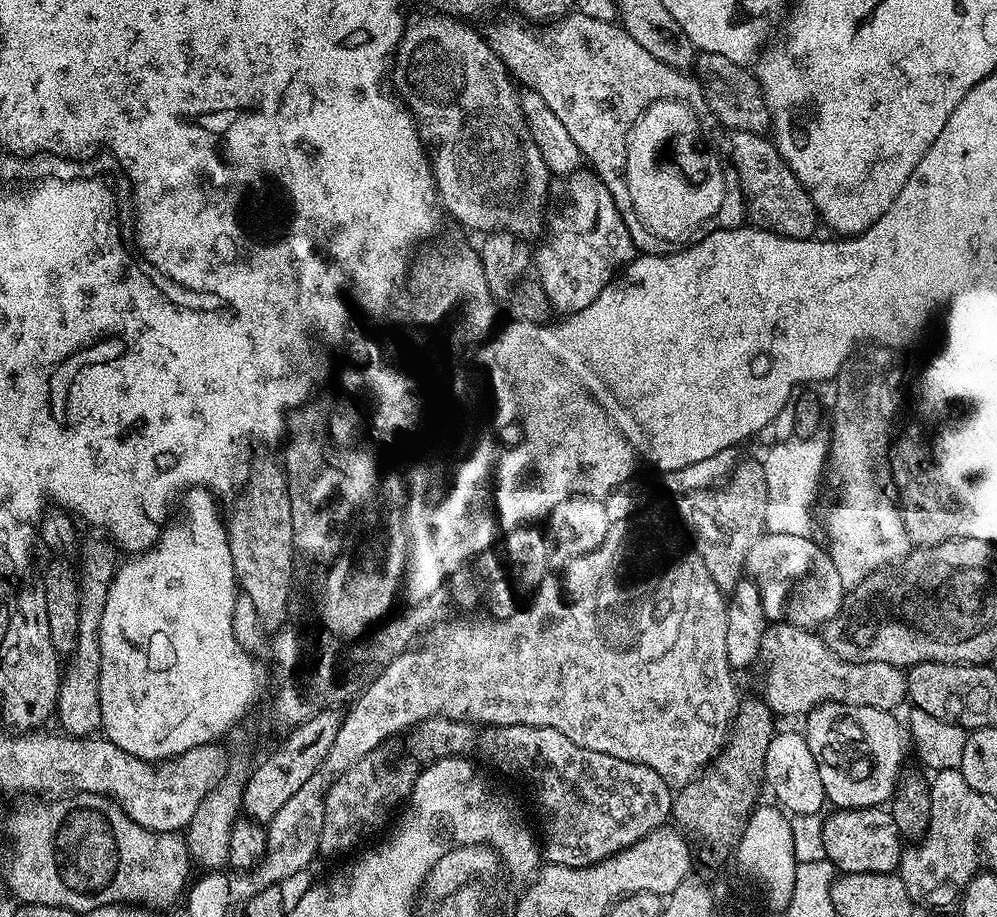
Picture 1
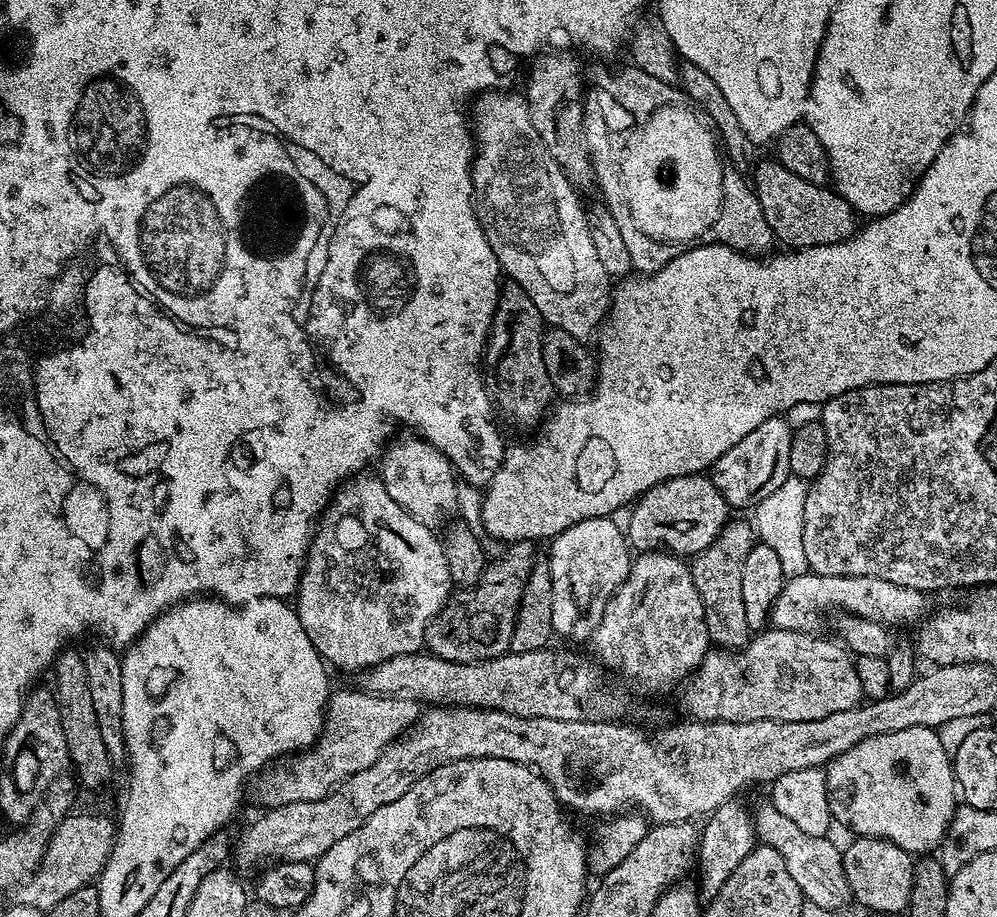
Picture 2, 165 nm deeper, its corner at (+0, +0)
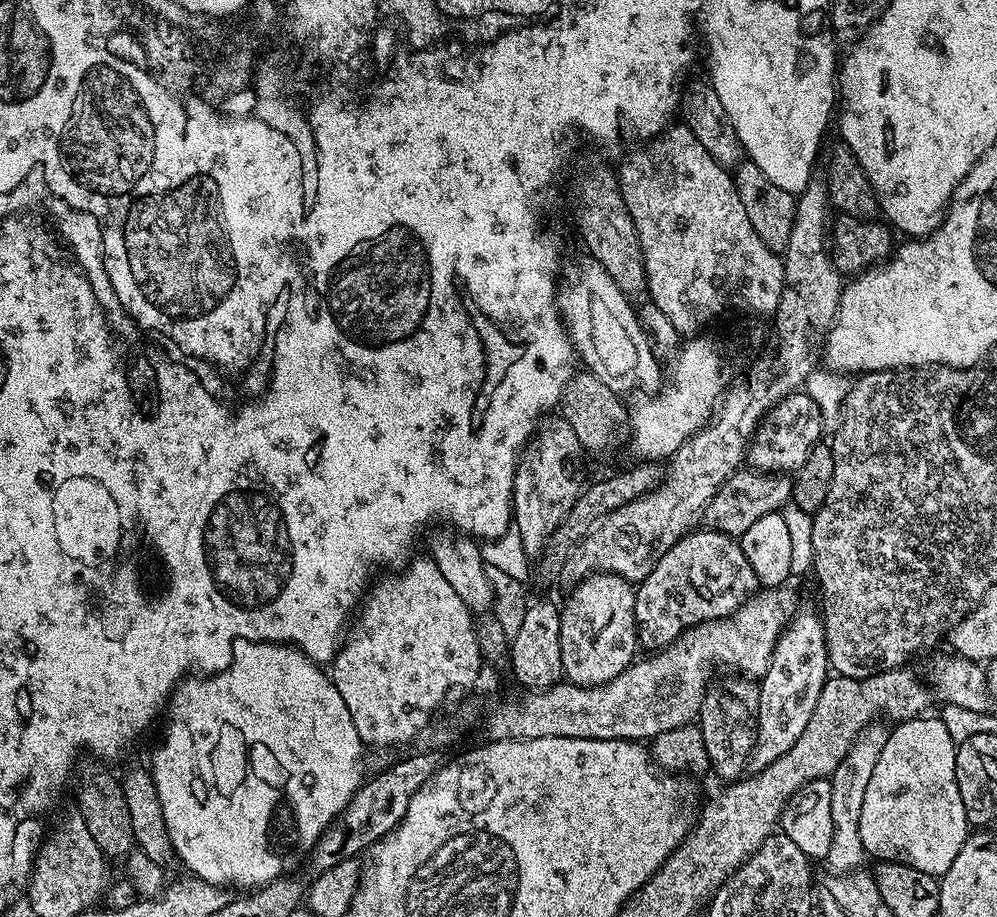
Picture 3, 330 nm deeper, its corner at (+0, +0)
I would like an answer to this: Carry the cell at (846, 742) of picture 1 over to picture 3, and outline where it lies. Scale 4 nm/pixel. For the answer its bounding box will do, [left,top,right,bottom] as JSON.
[861,718,970,877]

